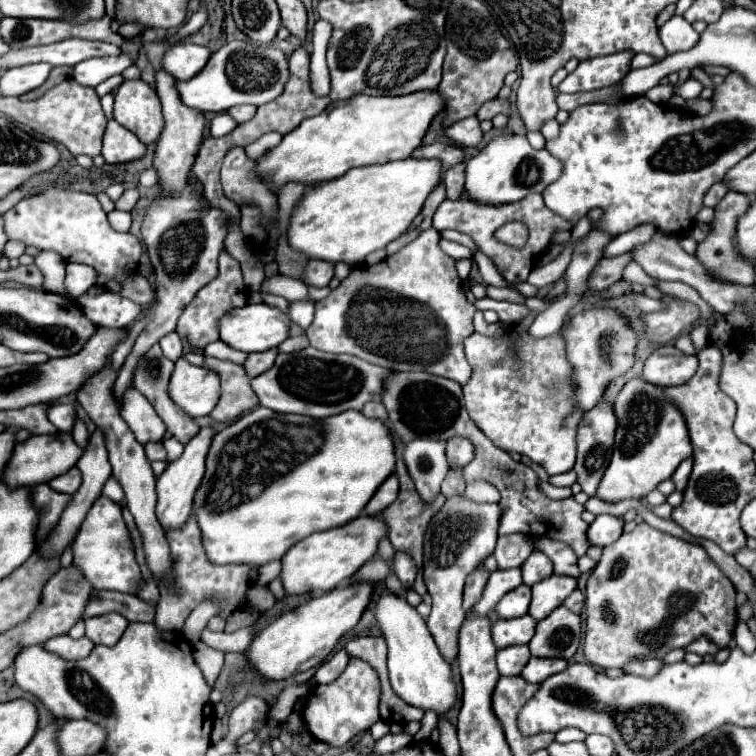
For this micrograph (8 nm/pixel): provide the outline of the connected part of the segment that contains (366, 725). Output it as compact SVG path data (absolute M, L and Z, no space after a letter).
M351 658L337 682L315 686L311 690L303 710L303 720L315 740L321 740L329 746L345 746L353 736L369 730L379 720L379 694L381 686L375 670L365 662Z

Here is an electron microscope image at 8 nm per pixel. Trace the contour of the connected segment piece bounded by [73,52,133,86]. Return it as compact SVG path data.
M123 52L119 56L105 56L105 58L89 58L79 62L73 68L73 78L83 86L97 86L99 82L107 80L113 74L121 74L127 66L133 64L133 58Z

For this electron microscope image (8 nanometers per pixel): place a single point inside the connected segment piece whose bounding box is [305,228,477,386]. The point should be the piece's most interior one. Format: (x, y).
(383, 313)

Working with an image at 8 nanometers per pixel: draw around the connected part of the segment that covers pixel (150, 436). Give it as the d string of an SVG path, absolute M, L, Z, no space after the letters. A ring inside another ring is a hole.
M127 388L121 396L121 418L133 430L141 444L159 442L165 436L165 424L149 404L149 400L135 388Z

